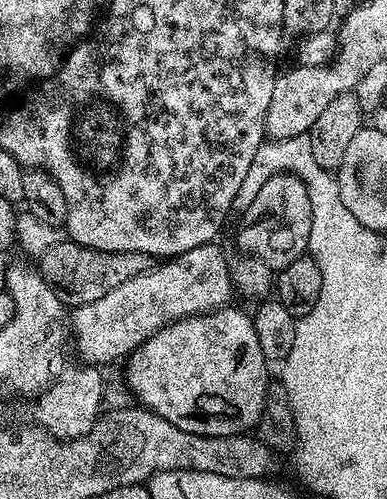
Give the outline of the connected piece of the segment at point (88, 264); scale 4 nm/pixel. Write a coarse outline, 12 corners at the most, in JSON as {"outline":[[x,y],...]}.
{"outline":[[64,239],[37,258],[65,307],[153,268],[147,253],[97,251]]}

